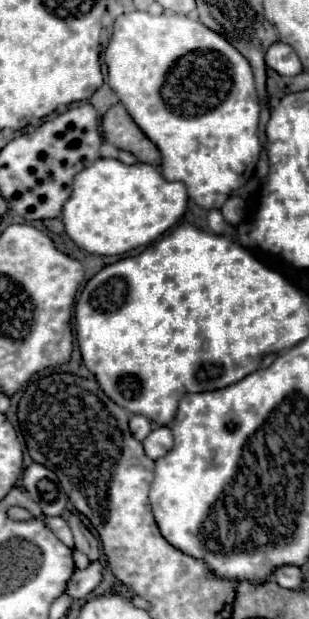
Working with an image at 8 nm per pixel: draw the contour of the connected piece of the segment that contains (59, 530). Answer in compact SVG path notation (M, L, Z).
M44 516L44 522L46 522L46 526L50 526L50 530L54 532L54 536L58 538L58 540L62 540L68 548L72 548L74 544L72 544L72 532L70 532L70 526L66 524L66 520L64 518L50 518L50 516Z

